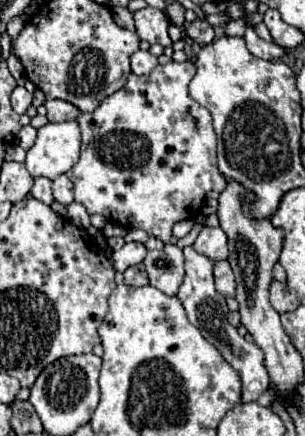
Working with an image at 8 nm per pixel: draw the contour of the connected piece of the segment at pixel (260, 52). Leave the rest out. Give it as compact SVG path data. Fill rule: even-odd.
M252 26L246 28L244 40L246 40L248 50L250 50L254 56L262 58L262 60L278 60L278 58L282 58L282 56L286 54L286 50L284 50L282 46L278 46L278 44L274 44L274 42L264 42L262 38L258 38L258 34L254 32Z

